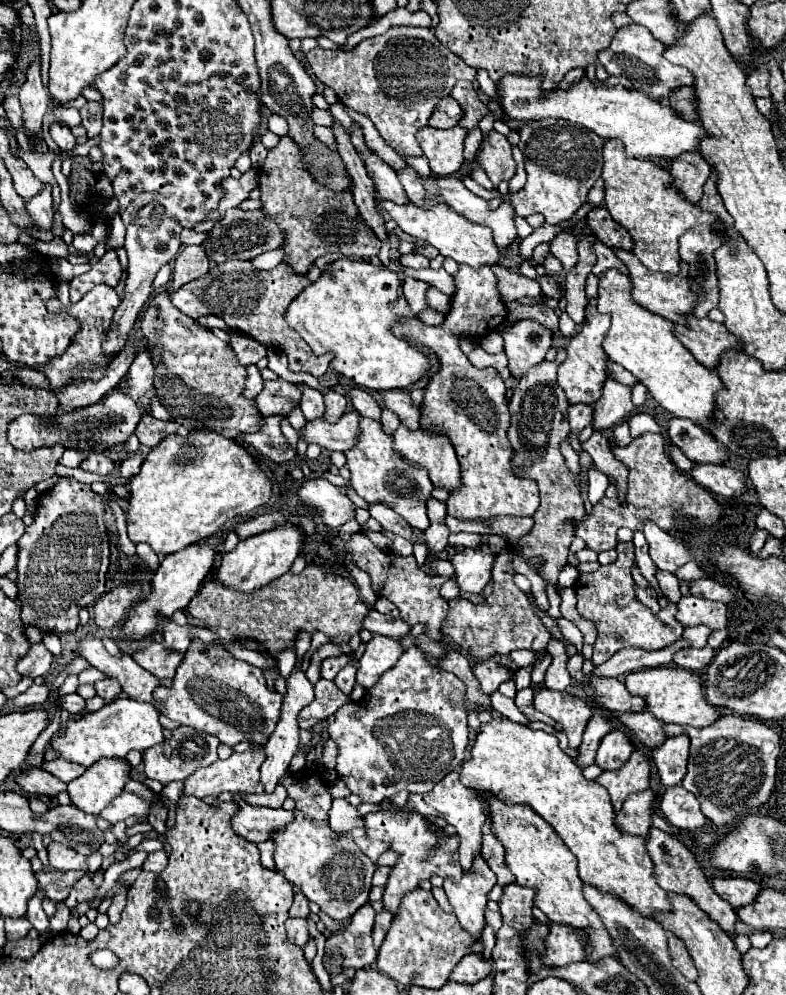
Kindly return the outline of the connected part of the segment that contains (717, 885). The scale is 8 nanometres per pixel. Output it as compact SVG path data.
M720 877L720 879L714 879L712 885L714 885L714 891L724 901L728 901L734 909L740 909L742 905L750 905L762 889L762 883L750 877Z

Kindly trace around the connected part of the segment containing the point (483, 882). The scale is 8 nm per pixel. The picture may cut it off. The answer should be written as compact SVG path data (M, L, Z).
M482 857L474 859L472 869L466 871L460 881L444 881L444 891L450 905L454 907L454 915L474 939L478 939L486 927L484 911L488 903L488 893L494 885L496 875Z

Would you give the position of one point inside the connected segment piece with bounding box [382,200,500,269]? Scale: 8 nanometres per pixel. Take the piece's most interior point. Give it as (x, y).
(454, 236)

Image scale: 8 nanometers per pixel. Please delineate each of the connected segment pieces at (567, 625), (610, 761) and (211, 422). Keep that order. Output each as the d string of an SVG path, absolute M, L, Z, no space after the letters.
M565 618L557 619L555 622L567 641L575 646L577 653L580 653L583 648L583 636L580 630Z
M610 731L602 741L600 741L600 747L598 747L598 753L596 753L596 765L604 771L616 771L620 769L630 753L634 751L632 743L630 743L630 737L622 731Z
M198 245L184 247L176 257L174 279L164 291L156 293L148 301L138 319L138 327L154 357L154 389L172 419L184 427L210 429L218 433L254 433L260 425L262 415L258 415L254 399L244 399L240 395L246 371L238 363L234 351L210 329L174 309L170 301L170 293L174 289L180 289L196 277L202 277L206 271L208 259L204 249L200 249Z

